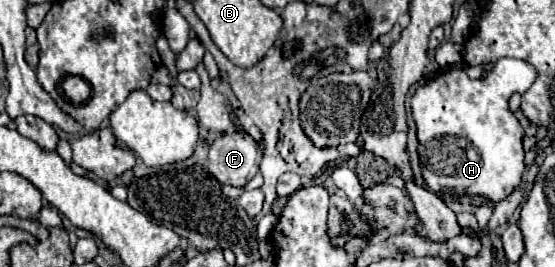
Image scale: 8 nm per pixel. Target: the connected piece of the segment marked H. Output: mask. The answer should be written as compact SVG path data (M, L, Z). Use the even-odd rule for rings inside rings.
M500 58L486 80L470 80L464 70L454 68L418 86L412 98L412 116L418 126L422 176L430 190L436 194L452 190L456 196L484 196L498 202L522 184L524 130L508 110L508 98L514 92L526 92L536 76L532 64Z

